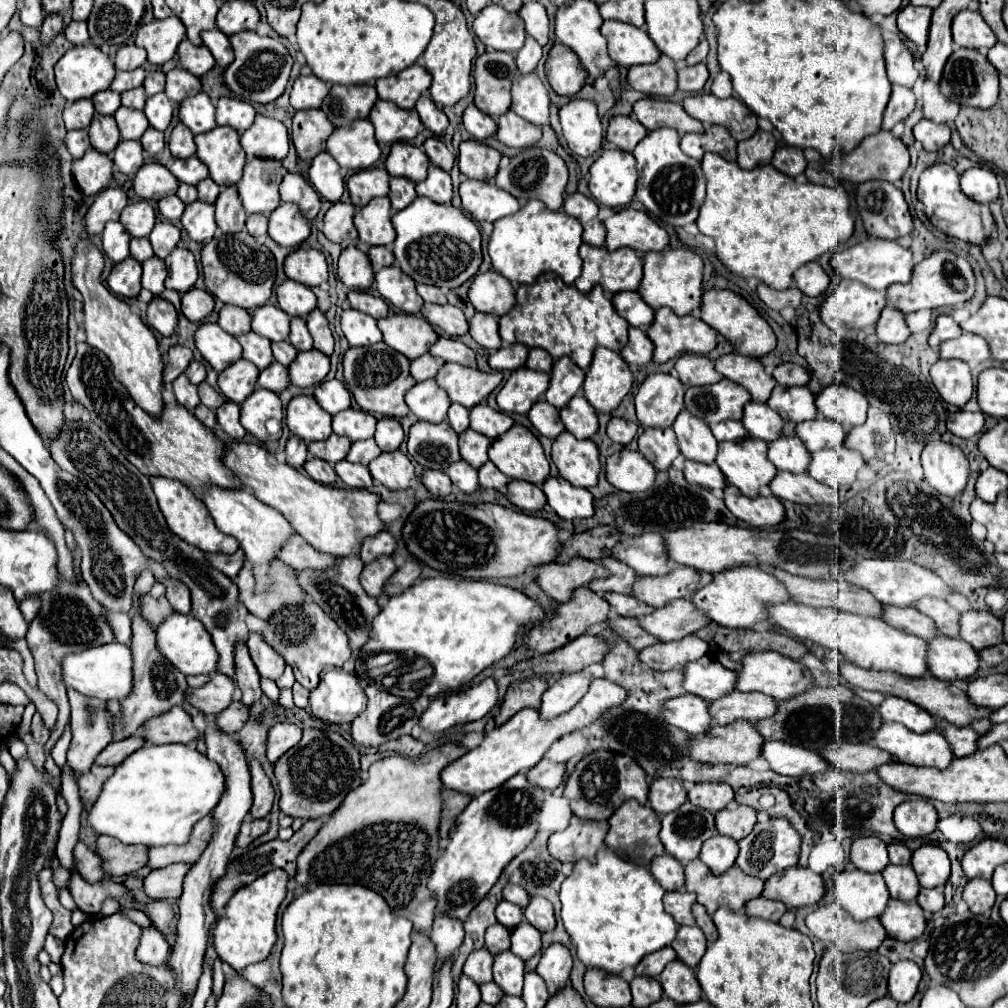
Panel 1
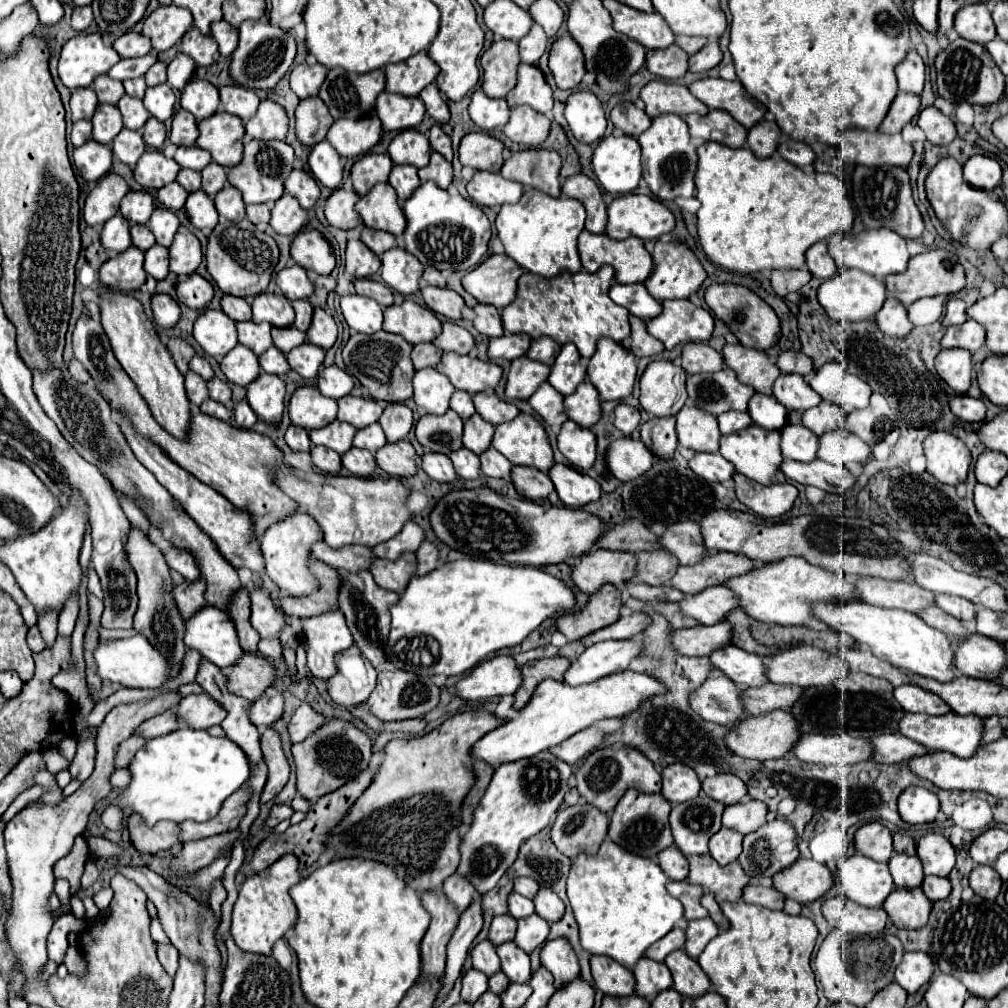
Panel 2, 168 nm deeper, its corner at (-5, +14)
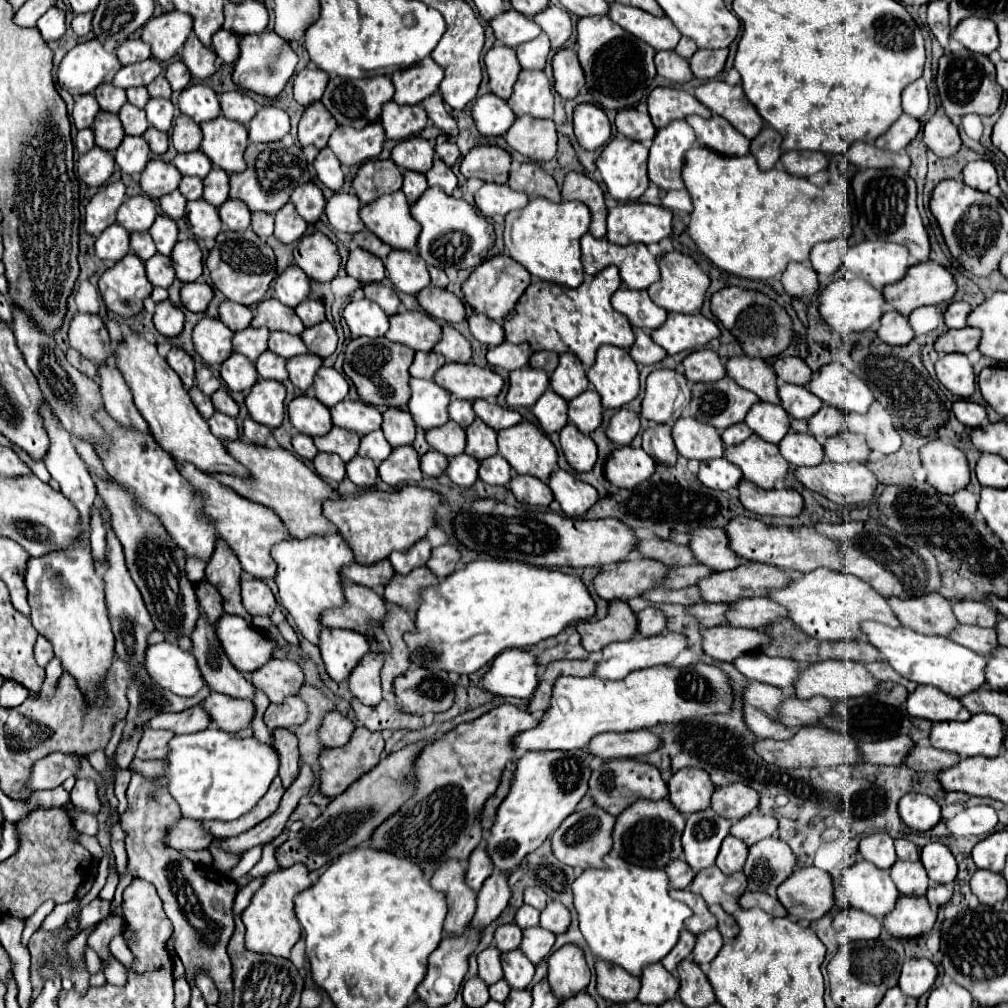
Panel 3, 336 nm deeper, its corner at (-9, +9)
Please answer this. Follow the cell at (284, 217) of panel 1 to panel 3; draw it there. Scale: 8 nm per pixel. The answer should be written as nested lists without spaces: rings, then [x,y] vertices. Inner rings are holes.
[[[287,202],[281,210],[275,214],[275,238],[283,244],[291,244],[303,238],[307,230],[307,222],[297,214],[295,206]]]

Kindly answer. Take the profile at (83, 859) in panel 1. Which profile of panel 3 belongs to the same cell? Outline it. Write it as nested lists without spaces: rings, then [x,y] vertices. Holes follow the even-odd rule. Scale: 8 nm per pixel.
[[[197,972],[195,978],[197,978],[195,984],[197,984],[197,988],[201,990],[205,1002],[207,1002],[207,1004],[217,1004],[219,992],[217,992],[217,986],[215,986],[215,982],[211,980],[211,976],[207,976],[205,972]]]

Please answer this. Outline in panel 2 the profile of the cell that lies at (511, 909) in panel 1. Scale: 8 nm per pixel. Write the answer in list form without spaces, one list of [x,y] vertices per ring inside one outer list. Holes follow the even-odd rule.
[[[511,893],[509,895],[509,915],[513,915],[515,919],[523,919],[535,913],[535,905],[531,899],[519,895],[519,893]]]

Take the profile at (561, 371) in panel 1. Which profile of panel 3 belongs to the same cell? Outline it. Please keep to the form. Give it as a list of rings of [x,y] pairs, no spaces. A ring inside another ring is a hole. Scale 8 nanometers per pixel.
[[[571,352],[561,354],[559,356],[559,366],[555,368],[555,372],[551,376],[551,388],[561,398],[573,400],[587,386],[589,386],[589,380],[587,380],[587,374],[585,374],[585,368],[583,368],[581,360]]]

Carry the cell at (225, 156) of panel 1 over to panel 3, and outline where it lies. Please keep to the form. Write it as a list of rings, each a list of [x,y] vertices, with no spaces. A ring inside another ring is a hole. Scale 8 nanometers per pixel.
[[[219,116],[215,120],[201,124],[201,130],[203,130],[201,152],[207,154],[215,166],[225,170],[227,174],[245,170],[247,166],[243,160],[243,152],[247,148],[245,126],[229,122],[229,118],[225,116]]]

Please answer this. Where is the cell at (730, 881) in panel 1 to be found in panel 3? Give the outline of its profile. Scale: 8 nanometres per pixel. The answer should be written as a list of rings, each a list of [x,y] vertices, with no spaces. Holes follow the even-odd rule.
[[[709,866],[701,870],[693,882],[691,892],[701,894],[707,904],[721,904],[727,914],[733,914],[739,908],[739,898],[745,892],[745,874],[723,874],[717,866]]]

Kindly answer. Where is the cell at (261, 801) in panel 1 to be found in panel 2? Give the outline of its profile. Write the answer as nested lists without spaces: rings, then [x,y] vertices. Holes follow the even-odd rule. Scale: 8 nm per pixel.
[[[267,727],[261,735],[261,751],[263,751],[263,757],[267,761],[267,767],[269,767],[269,777],[267,777],[267,783],[265,783],[265,789],[261,793],[261,803],[269,803],[273,801],[273,797],[285,787],[287,779],[289,779],[289,761],[287,761],[287,755],[283,751],[283,745],[281,745],[281,735]]]

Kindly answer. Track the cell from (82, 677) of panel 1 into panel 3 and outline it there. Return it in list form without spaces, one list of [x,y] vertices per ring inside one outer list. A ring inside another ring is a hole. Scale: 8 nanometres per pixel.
[[[171,642],[147,646],[143,670],[157,686],[177,696],[193,696],[201,686],[205,686],[193,654],[183,652],[177,644]]]

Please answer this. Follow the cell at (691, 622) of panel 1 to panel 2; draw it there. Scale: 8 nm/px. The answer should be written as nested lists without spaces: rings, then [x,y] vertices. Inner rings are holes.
[[[723,585],[719,587],[709,587],[701,591],[699,595],[687,595],[681,601],[681,609],[685,615],[697,619],[703,625],[715,625],[725,619],[725,613],[729,609],[737,609],[737,597],[733,597],[731,589],[725,589]]]

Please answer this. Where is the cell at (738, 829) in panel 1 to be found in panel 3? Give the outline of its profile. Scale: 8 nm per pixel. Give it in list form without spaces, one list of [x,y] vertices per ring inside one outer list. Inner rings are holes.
[[[759,810],[743,816],[741,820],[735,820],[731,826],[731,836],[743,840],[747,846],[773,834],[777,834],[777,818],[761,814]]]

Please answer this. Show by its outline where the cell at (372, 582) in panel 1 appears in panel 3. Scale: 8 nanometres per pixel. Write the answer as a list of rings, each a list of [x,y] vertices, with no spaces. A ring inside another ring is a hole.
[[[419,566],[419,568],[411,570],[409,574],[395,574],[385,584],[383,598],[405,610],[415,612],[417,602],[419,602],[419,590],[425,586],[435,586],[437,582],[439,582],[439,578],[427,566]]]

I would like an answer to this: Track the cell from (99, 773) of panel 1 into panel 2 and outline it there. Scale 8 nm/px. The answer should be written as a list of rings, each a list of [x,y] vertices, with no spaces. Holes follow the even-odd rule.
[[[133,735],[133,737],[129,737],[127,741],[123,741],[121,745],[119,745],[119,751],[117,751],[117,759],[115,759],[115,765],[117,765],[117,769],[121,769],[121,767],[127,767],[129,765],[129,761],[133,761],[133,757],[135,757],[135,753],[143,747],[147,743],[147,739],[143,739],[143,737],[137,737],[137,735]]]

